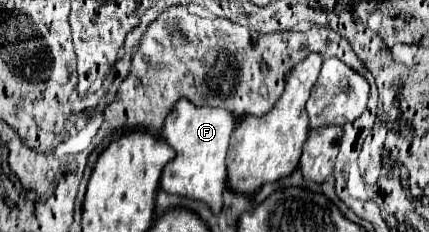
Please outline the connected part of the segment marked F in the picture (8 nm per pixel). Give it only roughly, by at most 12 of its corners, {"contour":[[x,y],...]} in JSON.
{"contour":[[178,100],[162,126],[176,152],[166,194],[222,212],[226,150],[236,126],[224,108]]}

